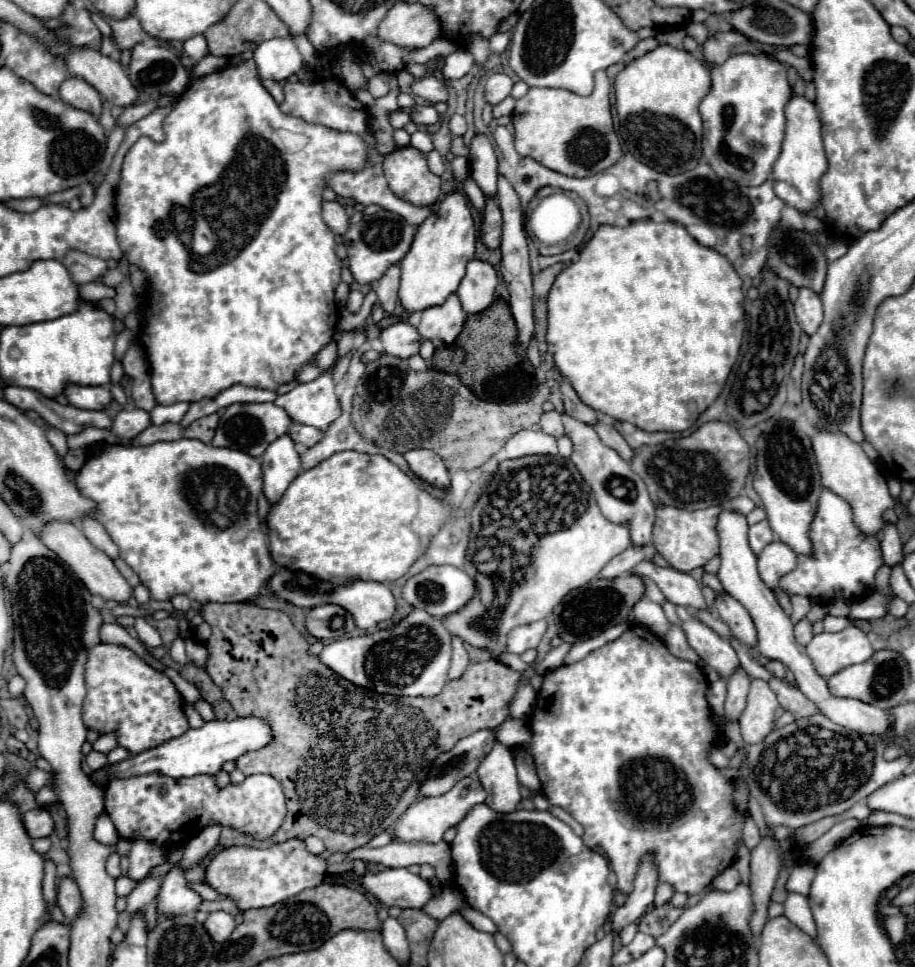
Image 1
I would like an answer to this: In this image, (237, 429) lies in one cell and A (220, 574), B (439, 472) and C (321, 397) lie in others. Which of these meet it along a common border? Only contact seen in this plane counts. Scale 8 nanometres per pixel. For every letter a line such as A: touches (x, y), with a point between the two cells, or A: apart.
A: touches (235, 449)
B: apart
C: touches (284, 410)

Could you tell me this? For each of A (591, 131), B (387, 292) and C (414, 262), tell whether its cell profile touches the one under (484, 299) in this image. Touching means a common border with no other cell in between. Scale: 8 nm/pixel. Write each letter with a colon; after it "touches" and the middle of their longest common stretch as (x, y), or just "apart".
A: apart
B: apart
C: touches (463, 274)

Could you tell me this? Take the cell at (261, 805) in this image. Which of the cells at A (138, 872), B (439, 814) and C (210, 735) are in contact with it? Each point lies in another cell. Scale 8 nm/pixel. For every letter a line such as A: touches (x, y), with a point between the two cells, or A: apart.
A: touches (151, 841)
B: apart
C: touches (161, 775)

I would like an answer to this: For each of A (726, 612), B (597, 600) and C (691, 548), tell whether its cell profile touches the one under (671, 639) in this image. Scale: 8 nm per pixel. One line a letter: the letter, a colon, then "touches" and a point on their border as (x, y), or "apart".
A: apart
B: apart
C: apart

